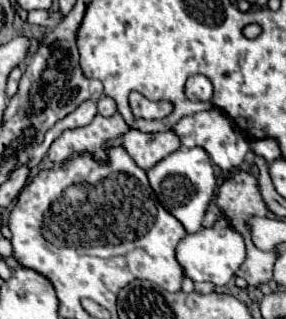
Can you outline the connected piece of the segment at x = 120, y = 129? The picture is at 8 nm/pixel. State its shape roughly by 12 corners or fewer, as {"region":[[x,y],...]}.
{"region":[[119,114],[99,116],[63,132],[49,148],[55,164],[71,154],[97,152],[129,130]]}

